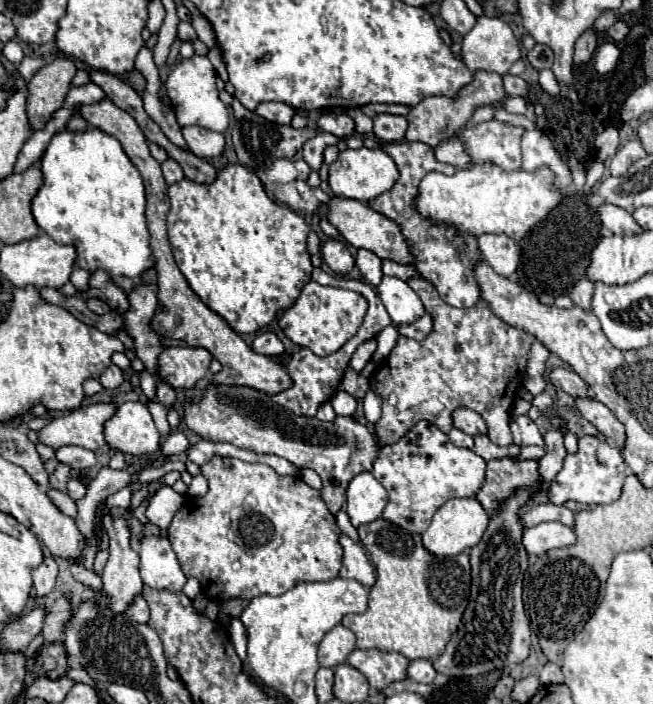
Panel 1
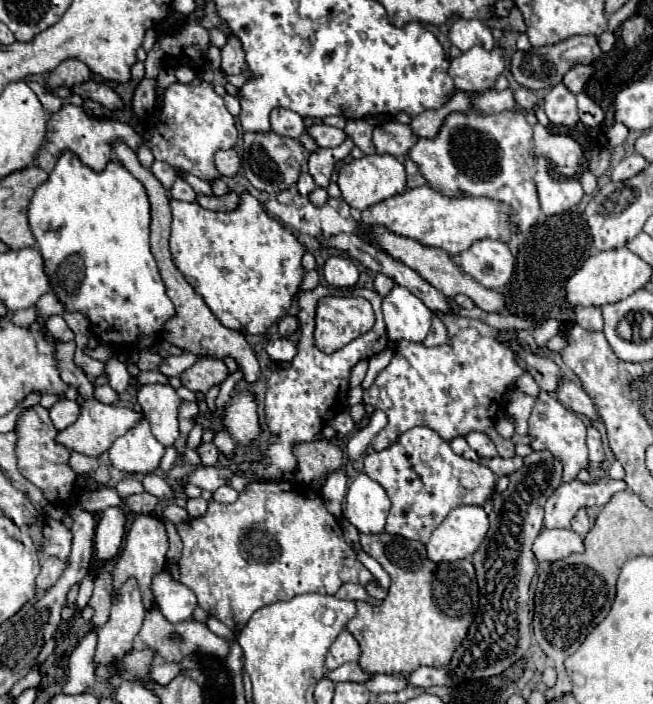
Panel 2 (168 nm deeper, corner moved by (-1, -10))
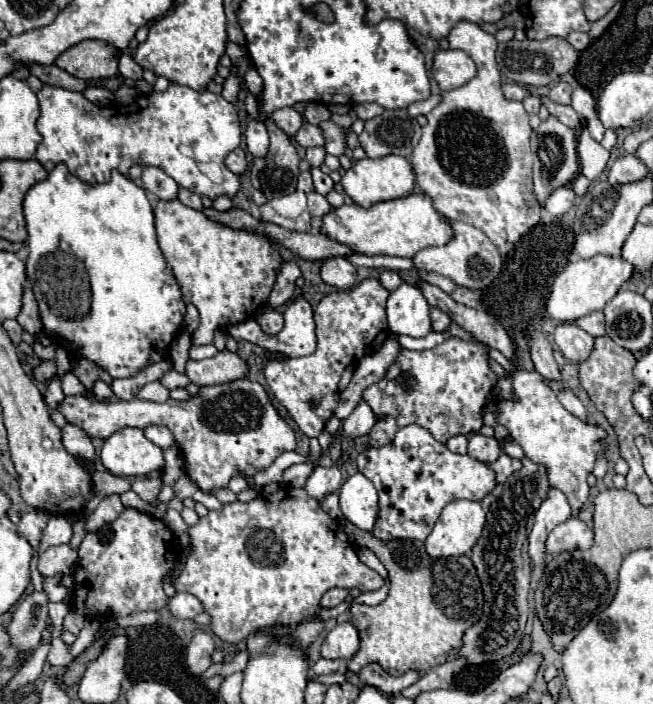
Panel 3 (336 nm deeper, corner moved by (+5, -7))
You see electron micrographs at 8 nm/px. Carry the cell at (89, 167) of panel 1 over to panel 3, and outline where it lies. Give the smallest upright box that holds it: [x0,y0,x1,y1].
[24,164,186,378]

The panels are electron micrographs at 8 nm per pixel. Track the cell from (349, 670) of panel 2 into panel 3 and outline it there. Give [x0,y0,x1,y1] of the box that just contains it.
[312,658,346,674]

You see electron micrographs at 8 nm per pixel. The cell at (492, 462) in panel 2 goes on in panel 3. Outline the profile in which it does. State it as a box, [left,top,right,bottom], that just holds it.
[488,454,514,482]

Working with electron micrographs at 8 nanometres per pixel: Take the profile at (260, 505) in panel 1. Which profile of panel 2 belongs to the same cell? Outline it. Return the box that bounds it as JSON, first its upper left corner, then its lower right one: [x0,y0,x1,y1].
[176,481,374,633]

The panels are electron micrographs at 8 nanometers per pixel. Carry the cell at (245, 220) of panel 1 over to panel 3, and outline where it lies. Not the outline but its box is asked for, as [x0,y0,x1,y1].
[154,200,282,346]

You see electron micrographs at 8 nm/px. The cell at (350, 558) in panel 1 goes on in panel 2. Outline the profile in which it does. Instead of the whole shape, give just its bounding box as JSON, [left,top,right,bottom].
[336,583,370,601]

